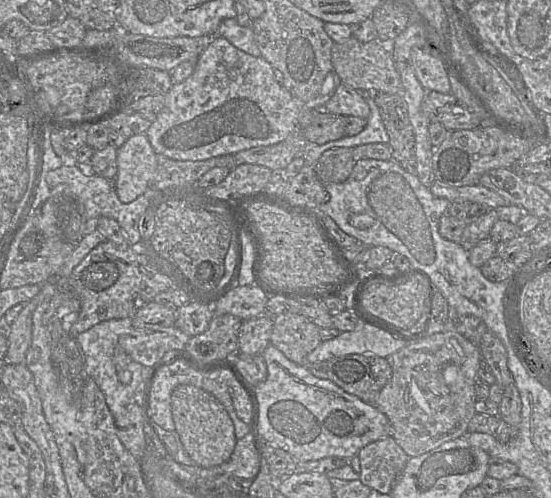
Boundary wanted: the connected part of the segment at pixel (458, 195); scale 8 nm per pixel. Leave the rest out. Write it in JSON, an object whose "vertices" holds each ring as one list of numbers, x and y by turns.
{"vertices":[[434,181,430,185,430,191,435,197,447,199,450,203,480,203,492,209,510,205,502,196,480,183,472,186,455,187,442,185]]}

